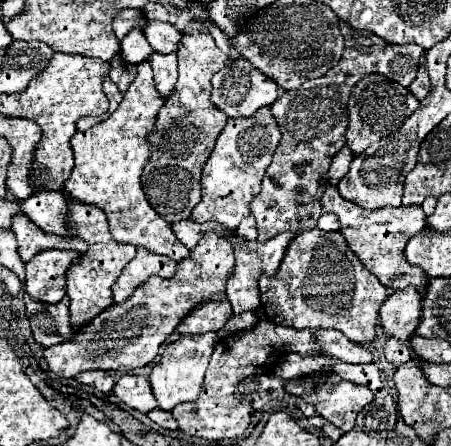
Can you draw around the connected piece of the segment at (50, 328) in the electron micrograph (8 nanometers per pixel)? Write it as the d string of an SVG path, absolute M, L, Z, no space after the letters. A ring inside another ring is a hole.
M25 294L25 306L33 336L43 348L67 342L75 334L75 328L71 326L67 296L59 304L37 304L31 296Z

